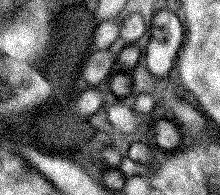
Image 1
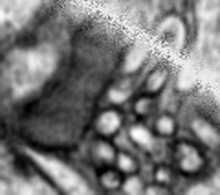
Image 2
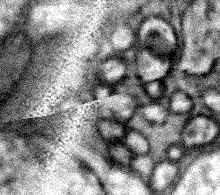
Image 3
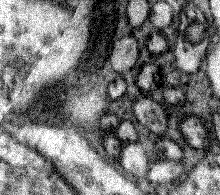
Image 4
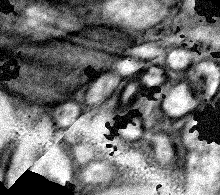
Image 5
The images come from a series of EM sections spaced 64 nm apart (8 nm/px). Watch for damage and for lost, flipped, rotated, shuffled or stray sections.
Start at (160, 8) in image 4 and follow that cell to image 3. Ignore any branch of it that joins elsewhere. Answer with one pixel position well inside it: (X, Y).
(122, 38)

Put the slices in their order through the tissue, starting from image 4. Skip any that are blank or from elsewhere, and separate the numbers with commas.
4, 1, 2, 5, 3

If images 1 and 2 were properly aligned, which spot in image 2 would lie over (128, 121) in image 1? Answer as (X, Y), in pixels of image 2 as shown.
(151, 142)

